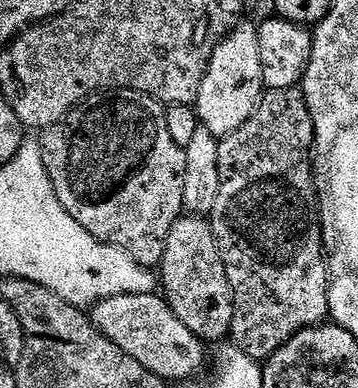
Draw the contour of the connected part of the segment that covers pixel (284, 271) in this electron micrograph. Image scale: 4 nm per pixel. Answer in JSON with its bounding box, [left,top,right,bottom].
[208,89,330,360]

